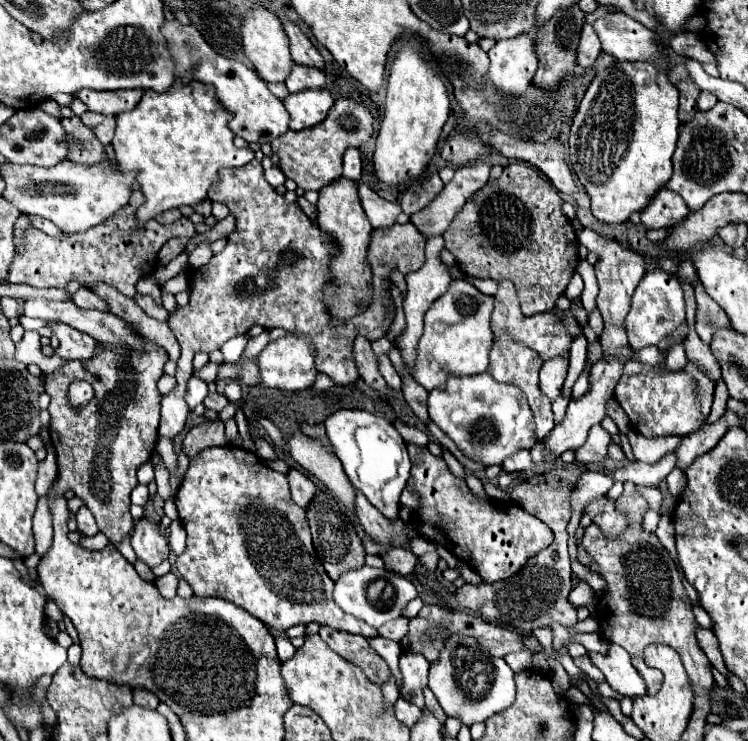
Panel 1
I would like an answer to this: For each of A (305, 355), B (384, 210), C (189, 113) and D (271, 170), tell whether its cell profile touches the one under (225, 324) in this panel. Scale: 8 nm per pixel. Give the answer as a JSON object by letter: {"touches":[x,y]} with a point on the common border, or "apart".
{"A":{"touches":[311,345]},"B":{"touches":[384,227]},"C":{"touches":[223,168]},"D":{"touches":[265,178]}}

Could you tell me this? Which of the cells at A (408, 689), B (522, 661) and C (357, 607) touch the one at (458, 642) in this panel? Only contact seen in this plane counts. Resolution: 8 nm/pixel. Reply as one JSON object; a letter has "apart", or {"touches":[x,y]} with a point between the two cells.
{"A":{"touches":[428,674]},"B":{"touches":[508,665]},"C":"apart"}

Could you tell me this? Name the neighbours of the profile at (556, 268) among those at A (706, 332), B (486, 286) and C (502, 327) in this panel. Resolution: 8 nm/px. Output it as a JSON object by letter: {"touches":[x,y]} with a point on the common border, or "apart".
{"A":"apart","B":{"touches":[482,278]},"C":{"touches":[519,302]}}

